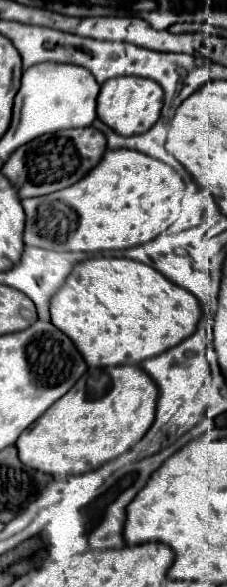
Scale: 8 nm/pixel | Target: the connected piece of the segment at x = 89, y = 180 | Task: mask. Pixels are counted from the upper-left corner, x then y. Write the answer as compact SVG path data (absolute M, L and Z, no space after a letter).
M108 149L100 159L100 165L96 165L92 173L86 173L86 177L82 177L76 185L70 185L68 189L60 189L56 193L48 193L44 197L20 201L26 213L24 243L52 251L84 251L84 253L128 249L134 245L142 245L160 235L162 231L166 231L178 219L182 195L184 195L184 181L170 165L140 151Z

